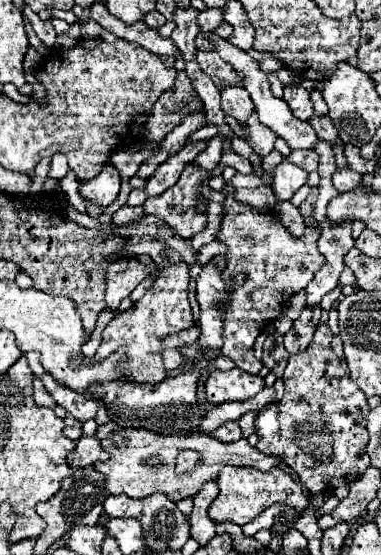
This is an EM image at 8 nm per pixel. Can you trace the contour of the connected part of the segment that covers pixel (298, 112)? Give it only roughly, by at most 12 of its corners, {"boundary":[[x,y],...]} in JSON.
{"boundary":[[285,87],[283,99],[301,121],[313,117],[309,91]]}

